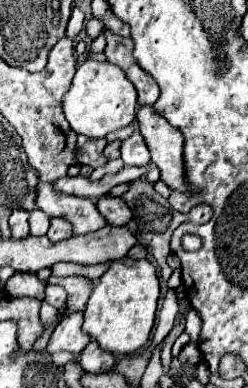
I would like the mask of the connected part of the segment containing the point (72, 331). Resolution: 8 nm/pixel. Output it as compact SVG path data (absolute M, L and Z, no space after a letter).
M74 312L66 316L52 332L52 338L48 342L48 352L70 352L80 354L88 344L92 342L90 336L82 332L82 312Z

